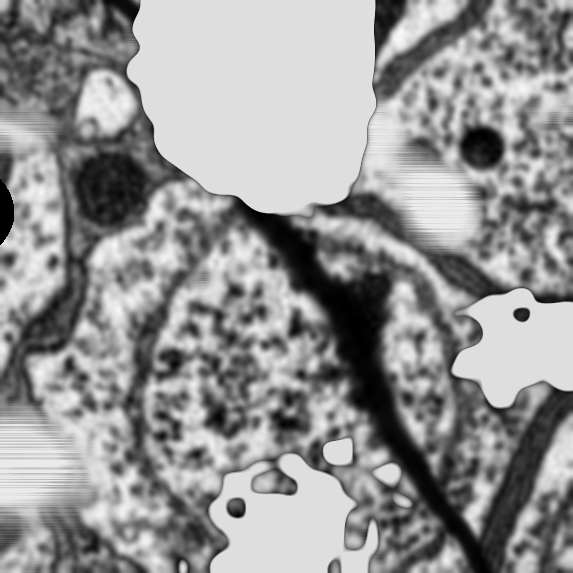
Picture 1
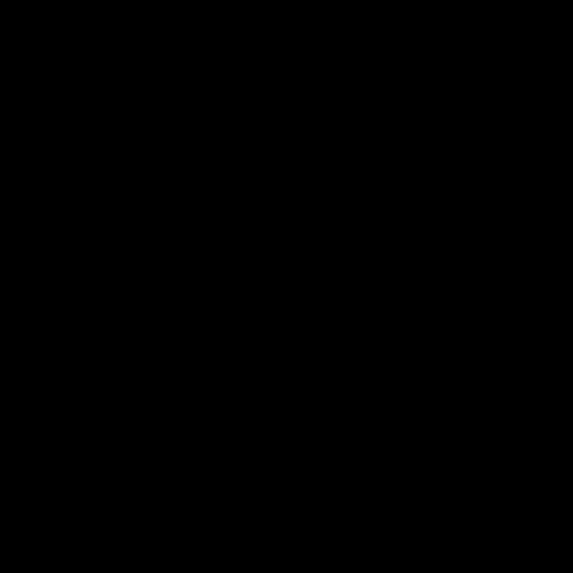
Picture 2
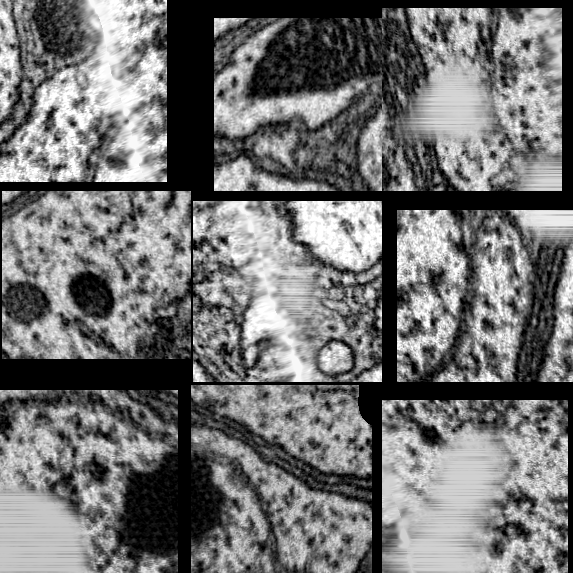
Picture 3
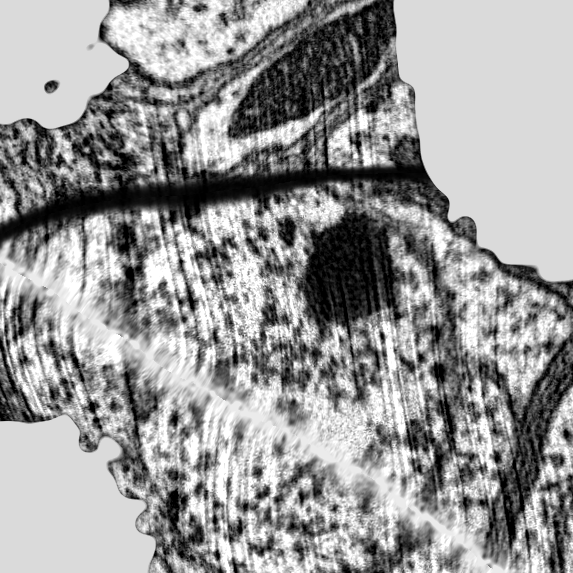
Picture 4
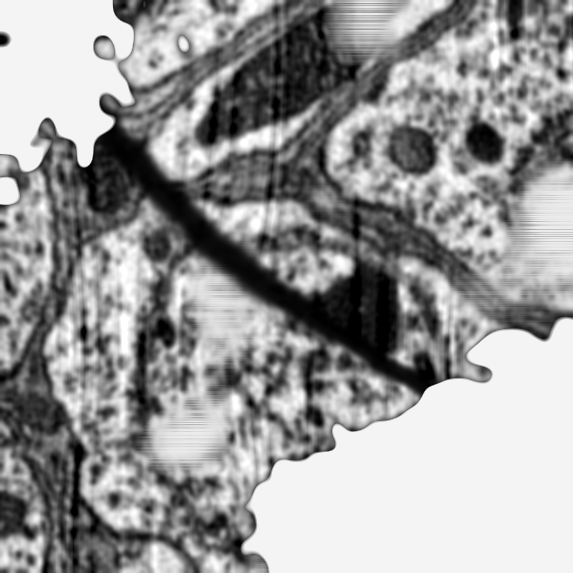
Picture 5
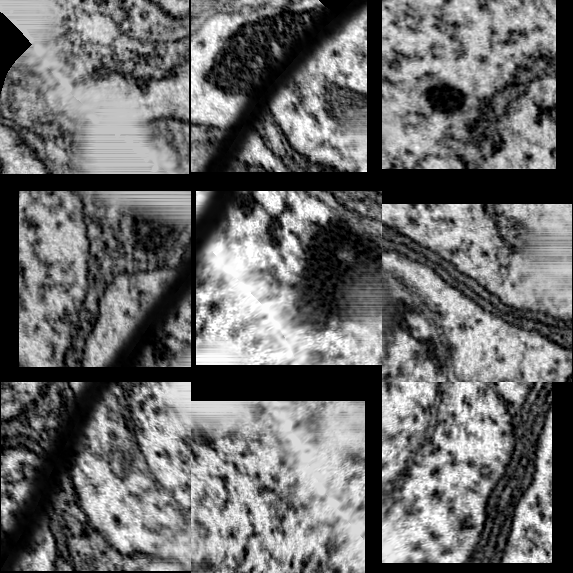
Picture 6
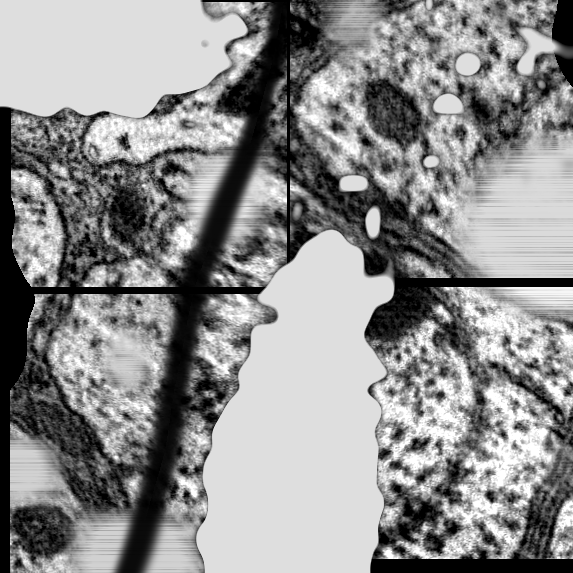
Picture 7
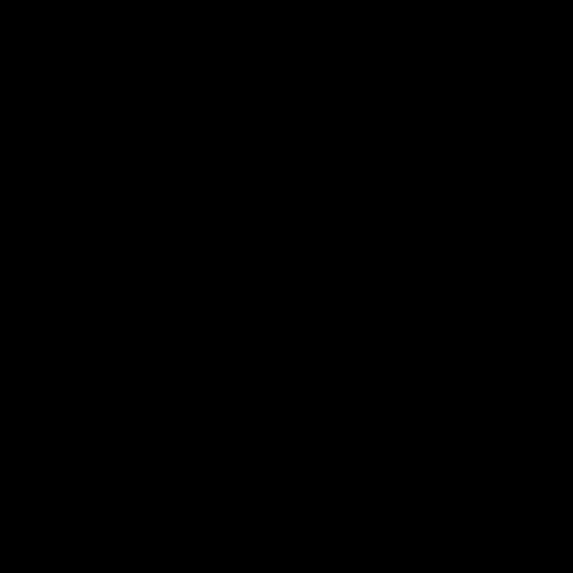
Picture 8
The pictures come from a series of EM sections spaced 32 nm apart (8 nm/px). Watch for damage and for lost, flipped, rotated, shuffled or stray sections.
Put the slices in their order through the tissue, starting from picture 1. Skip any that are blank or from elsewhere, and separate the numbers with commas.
1, 3, 4, 5, 6, 7

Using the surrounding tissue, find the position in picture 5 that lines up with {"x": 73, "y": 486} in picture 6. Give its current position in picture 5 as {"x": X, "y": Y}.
{"x": 80, "y": 475}

